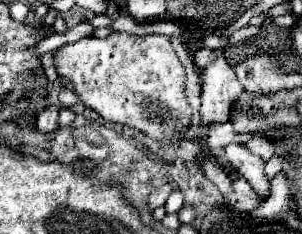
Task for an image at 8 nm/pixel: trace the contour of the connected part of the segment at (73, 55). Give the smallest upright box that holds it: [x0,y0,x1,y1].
[54,33,192,141]

